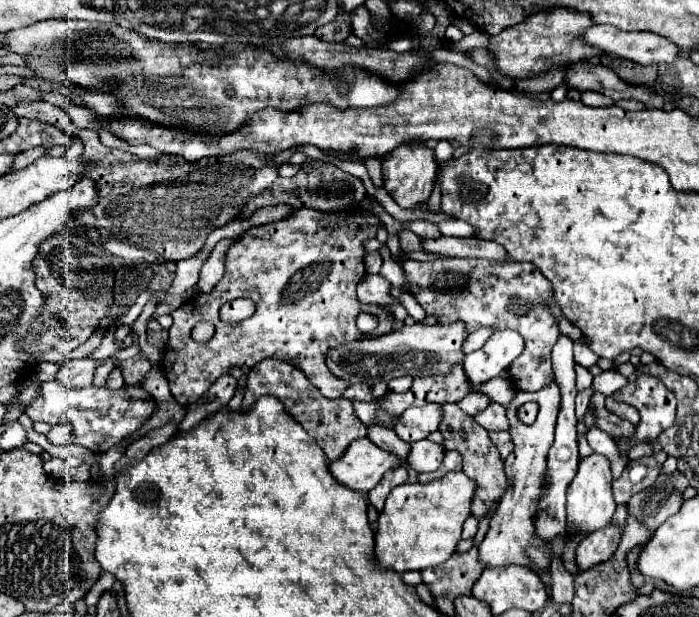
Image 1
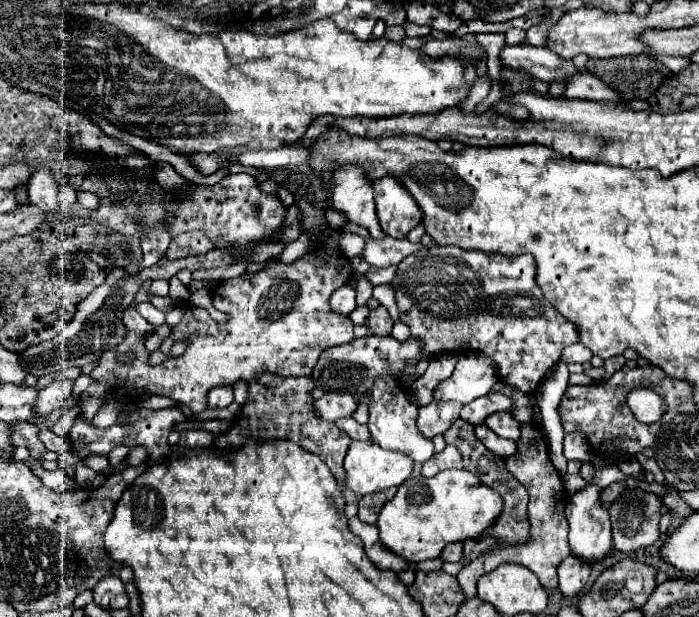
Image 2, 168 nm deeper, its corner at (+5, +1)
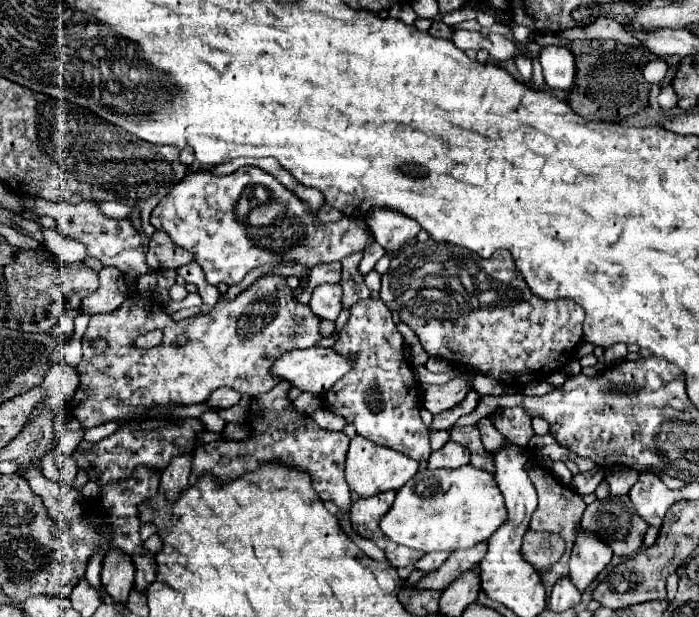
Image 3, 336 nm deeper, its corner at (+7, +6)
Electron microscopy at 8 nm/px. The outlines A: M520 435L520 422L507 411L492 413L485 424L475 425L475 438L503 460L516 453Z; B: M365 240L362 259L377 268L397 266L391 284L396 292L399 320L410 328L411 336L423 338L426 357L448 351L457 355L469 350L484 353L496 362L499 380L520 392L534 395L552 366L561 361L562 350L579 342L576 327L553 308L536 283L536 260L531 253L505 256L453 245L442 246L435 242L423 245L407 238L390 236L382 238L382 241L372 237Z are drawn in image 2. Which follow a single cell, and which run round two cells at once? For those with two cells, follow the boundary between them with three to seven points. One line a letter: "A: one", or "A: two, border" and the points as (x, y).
A: two, border (484, 424), (500, 436), (516, 441)
B: two, border (434, 244), (414, 254), (408, 254), (396, 265)

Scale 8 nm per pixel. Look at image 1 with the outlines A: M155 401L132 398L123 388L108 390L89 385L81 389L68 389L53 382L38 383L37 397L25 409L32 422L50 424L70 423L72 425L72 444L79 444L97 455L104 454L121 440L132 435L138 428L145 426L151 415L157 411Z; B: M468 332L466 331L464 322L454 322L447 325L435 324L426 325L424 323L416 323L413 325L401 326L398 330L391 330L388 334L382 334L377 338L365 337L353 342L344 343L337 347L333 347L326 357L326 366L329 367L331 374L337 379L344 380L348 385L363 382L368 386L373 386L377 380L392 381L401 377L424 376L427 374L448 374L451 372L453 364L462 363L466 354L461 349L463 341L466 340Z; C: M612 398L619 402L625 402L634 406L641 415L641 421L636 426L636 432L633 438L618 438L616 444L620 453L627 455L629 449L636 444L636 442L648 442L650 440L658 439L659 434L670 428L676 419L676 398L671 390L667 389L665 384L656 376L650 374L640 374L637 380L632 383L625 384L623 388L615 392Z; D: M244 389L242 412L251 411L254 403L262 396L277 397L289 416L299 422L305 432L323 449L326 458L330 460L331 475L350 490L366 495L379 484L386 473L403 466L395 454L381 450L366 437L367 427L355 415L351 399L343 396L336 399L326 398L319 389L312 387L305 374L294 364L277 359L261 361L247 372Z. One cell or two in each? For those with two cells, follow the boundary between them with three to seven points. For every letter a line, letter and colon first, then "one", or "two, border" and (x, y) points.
A: one
B: one
C: one
D: two, border (365, 437), (357, 438), (338, 458), (330, 462)

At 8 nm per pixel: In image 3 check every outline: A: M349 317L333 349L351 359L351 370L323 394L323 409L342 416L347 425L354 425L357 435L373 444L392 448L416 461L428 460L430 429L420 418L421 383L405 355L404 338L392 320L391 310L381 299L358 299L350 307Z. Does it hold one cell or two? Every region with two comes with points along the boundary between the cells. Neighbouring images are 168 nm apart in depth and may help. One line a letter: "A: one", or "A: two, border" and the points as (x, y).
A: one

